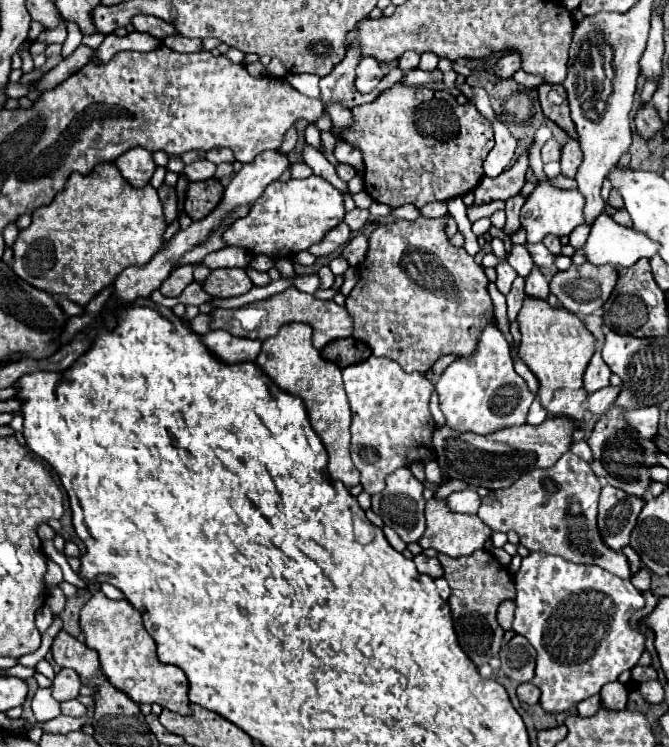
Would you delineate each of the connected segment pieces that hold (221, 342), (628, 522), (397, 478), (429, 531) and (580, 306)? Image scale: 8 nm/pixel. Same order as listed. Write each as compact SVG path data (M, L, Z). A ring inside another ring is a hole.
M208 331L200 337L212 355L218 355L224 363L246 363L254 361L260 353L262 341L234 337L226 331Z
M612 485L602 487L598 503L598 531L606 547L620 551L628 545L642 507L642 499L630 497Z
M400 467L398 471L394 471L386 477L386 489L372 497L372 511L376 515L380 515L384 525L392 527L402 537L404 543L414 543L424 533L424 505L426 505L426 501L424 501L422 491L424 491L424 485L412 475L412 471L408 467Z
M430 499L428 501L428 515L426 515L426 533L418 541L422 549L436 549L438 553L450 557L472 555L478 549L484 549L486 539L492 537L490 527L478 519L478 515L458 515L446 507L446 499Z
M584 263L580 267L570 267L568 271L558 271L550 283L550 291L570 313L590 315L606 303L616 281L616 267L594 267L592 263Z

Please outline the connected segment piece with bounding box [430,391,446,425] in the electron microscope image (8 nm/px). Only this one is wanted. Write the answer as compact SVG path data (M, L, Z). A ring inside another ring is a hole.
M434 391L432 397L430 397L430 413L432 413L436 425L444 425L444 423L446 423L446 417L442 415L442 411L440 411L440 407L438 407L438 393L436 393L436 391Z

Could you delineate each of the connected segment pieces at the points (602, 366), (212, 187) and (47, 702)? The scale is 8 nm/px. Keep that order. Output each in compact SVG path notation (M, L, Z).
M598 343L596 347L596 355L590 359L588 367L586 367L586 373L584 373L584 387L588 393L594 393L606 385L610 385L610 369L606 367L606 363L602 361L602 355L600 355L600 349L602 345Z
M218 179L190 183L186 191L184 211L192 221L200 221L206 215L210 215L214 207L218 207L218 203L222 201L222 195L224 195L224 187L220 185Z
M38 689L32 699L32 711L38 723L46 723L60 715L60 703L52 697L50 689Z

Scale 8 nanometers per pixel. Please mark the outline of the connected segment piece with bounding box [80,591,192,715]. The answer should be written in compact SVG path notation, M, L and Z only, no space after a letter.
M102 591L94 593L92 599L82 607L80 627L86 635L86 645L96 649L100 655L102 673L106 679L126 693L134 703L158 703L164 709L176 711L180 715L192 715L188 701L186 675L174 667L164 665L156 657L156 643L142 625L142 615L126 599L112 601Z

